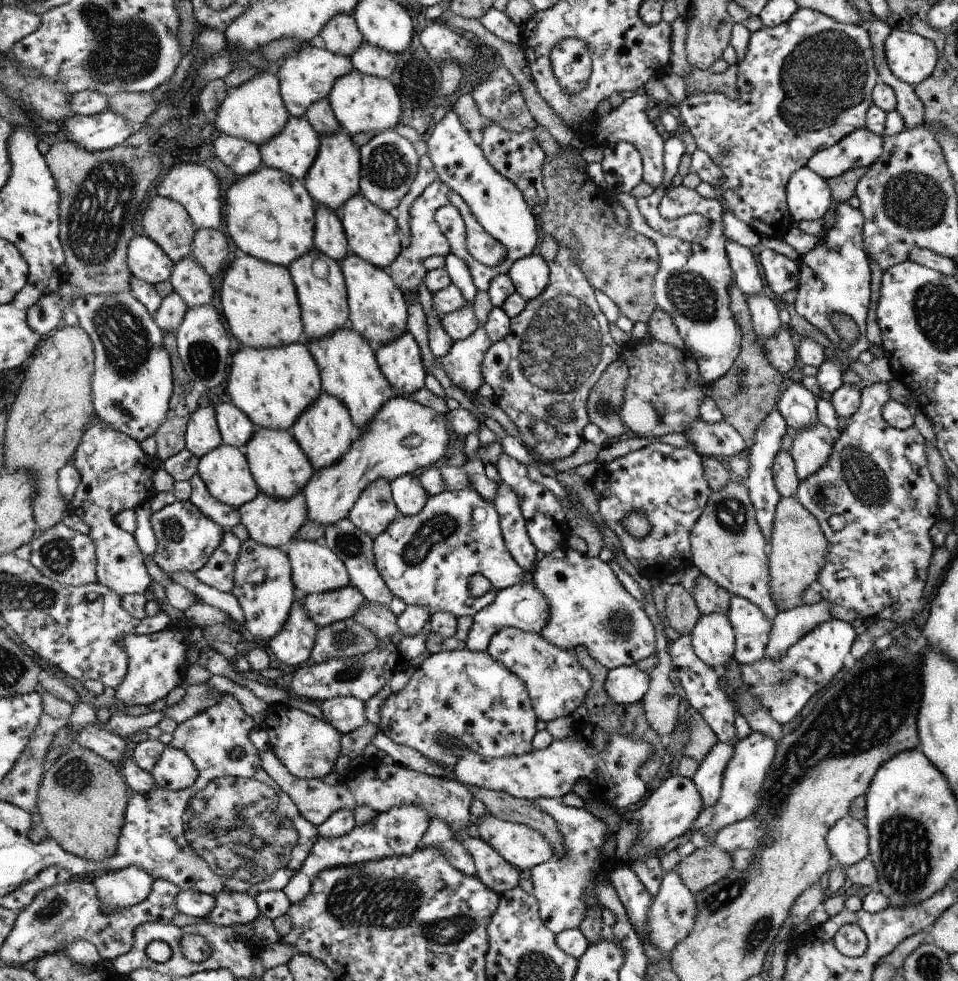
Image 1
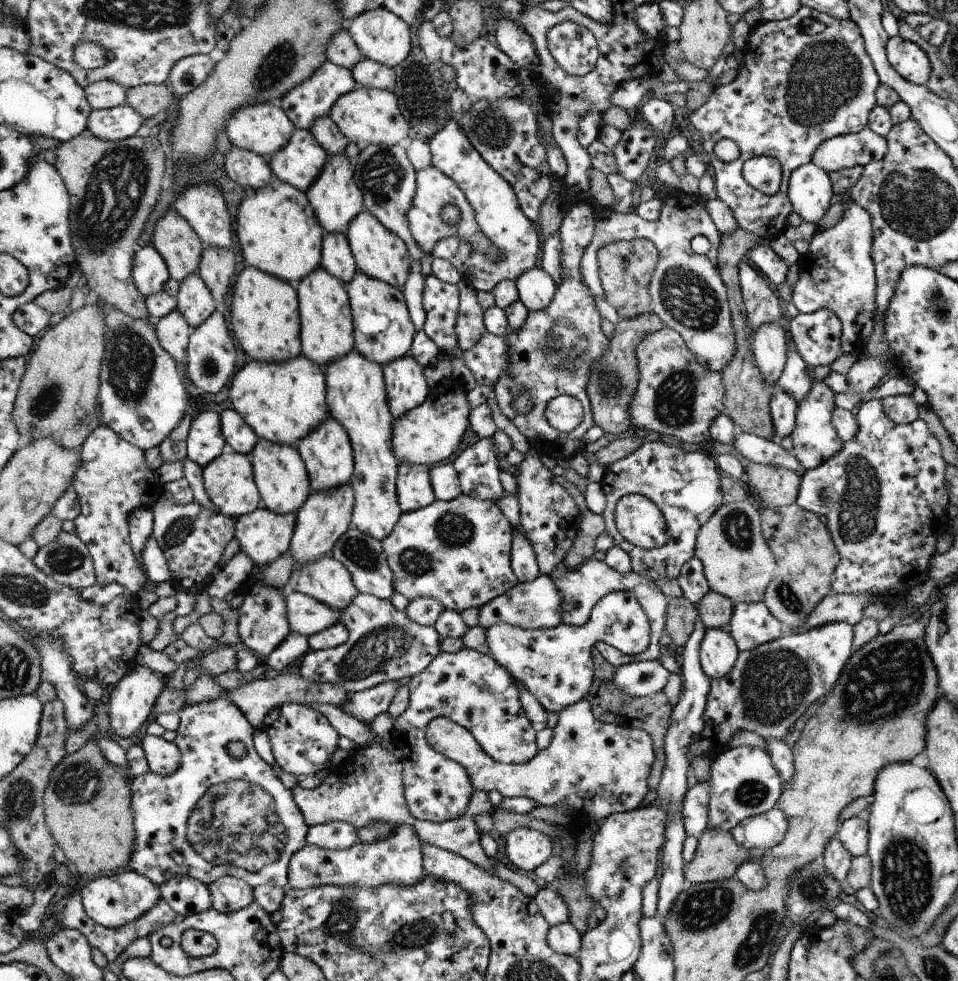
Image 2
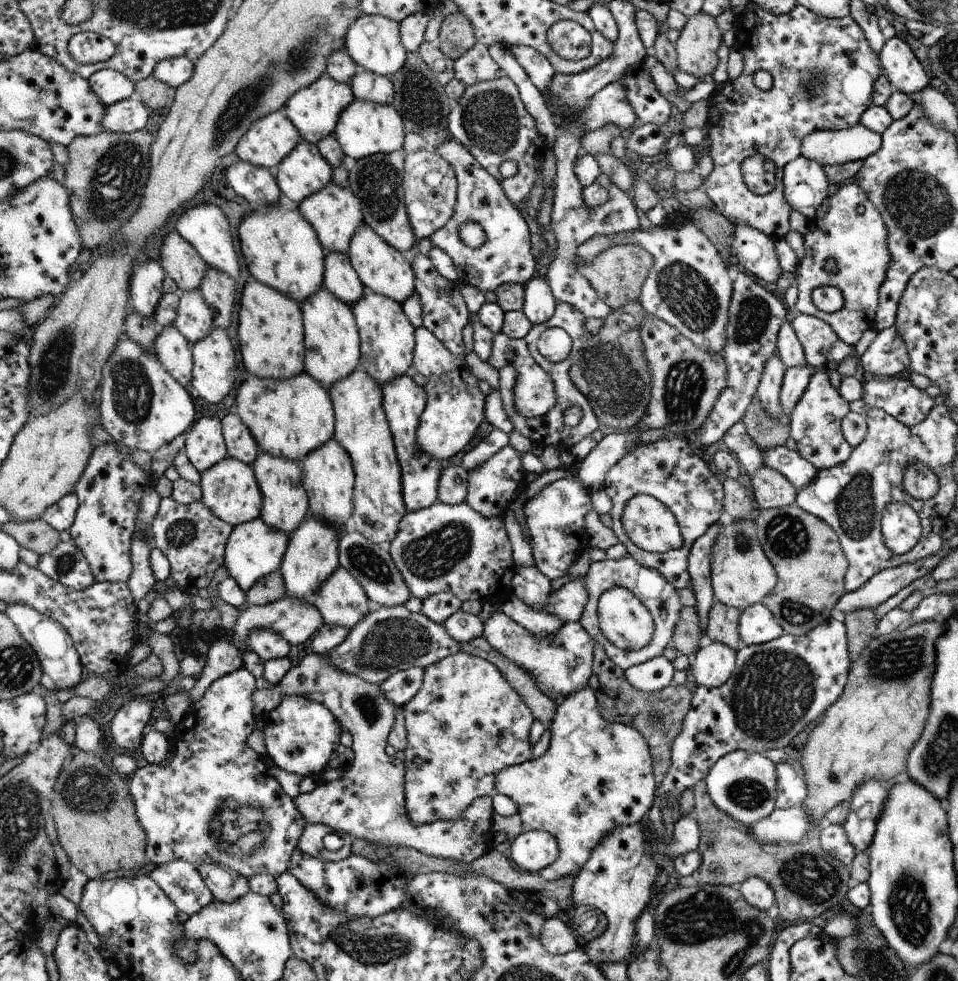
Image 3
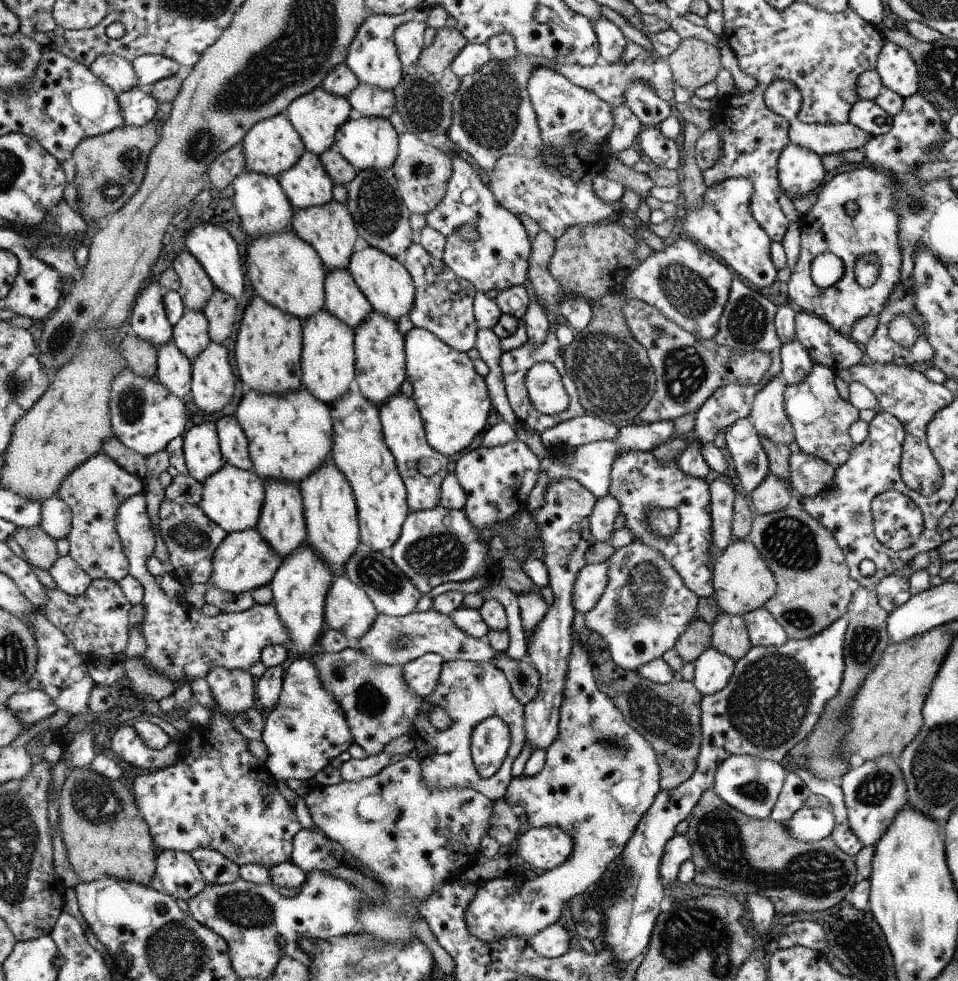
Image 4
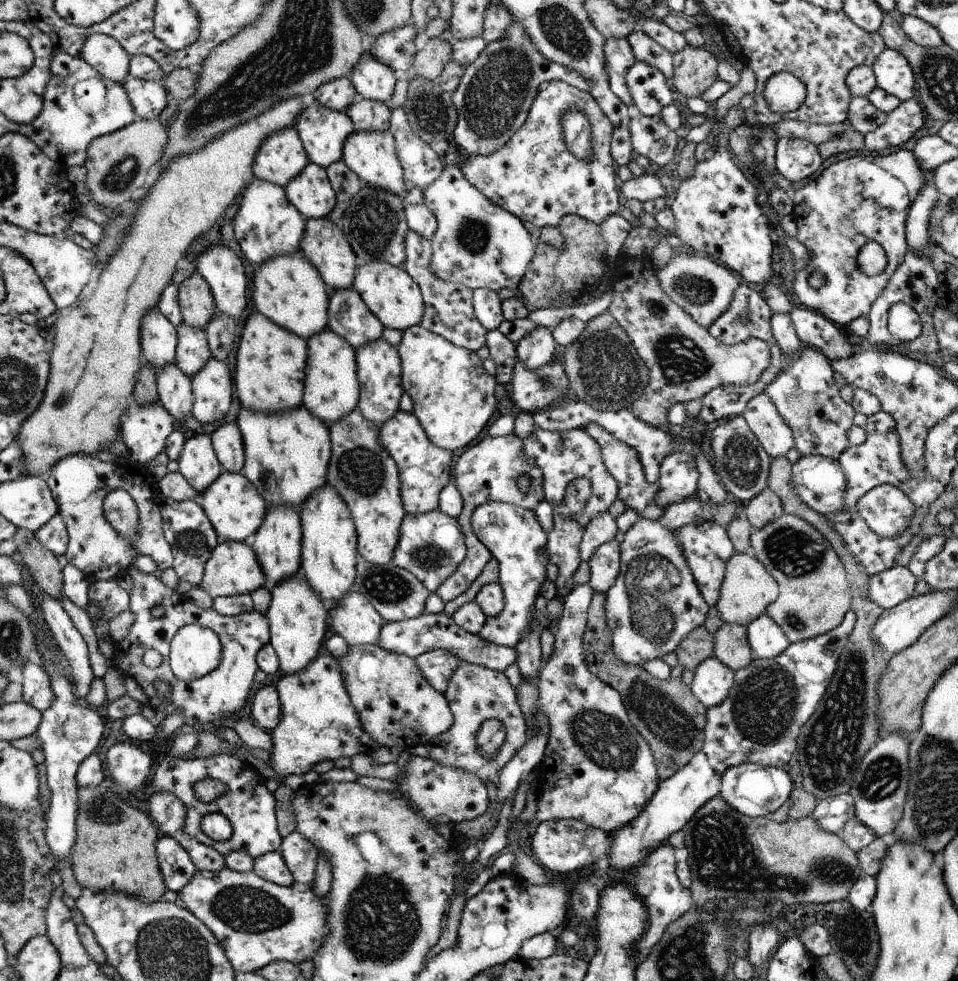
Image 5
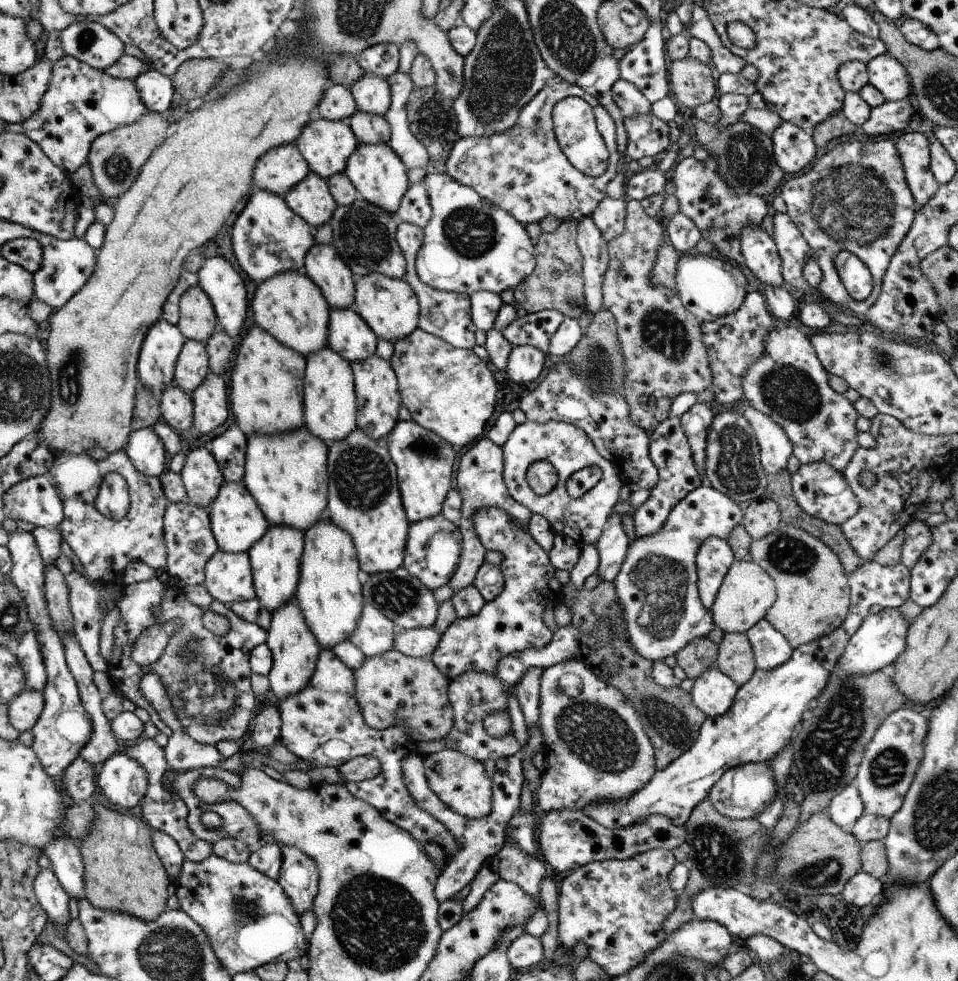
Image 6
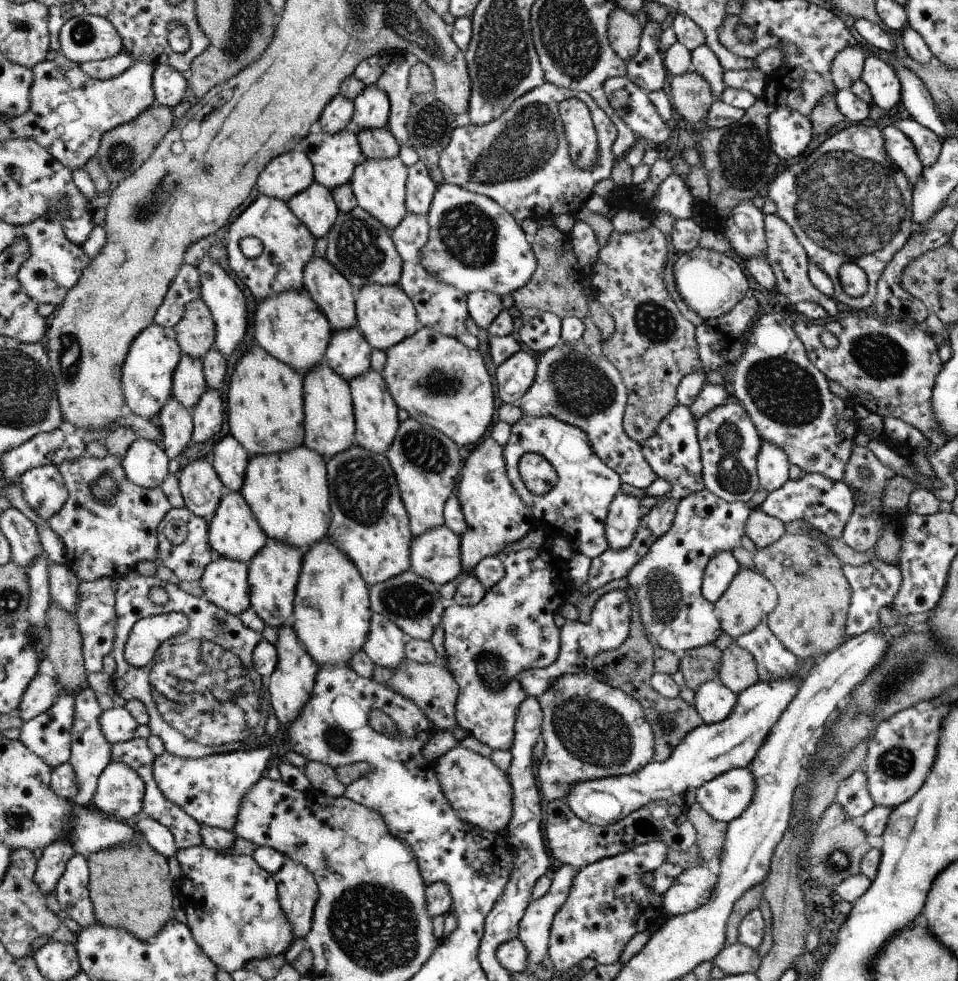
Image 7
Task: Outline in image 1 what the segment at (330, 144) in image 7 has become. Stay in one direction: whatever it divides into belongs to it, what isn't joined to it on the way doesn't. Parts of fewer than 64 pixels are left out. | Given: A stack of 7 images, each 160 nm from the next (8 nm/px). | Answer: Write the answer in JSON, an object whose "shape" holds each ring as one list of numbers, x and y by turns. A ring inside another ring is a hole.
{"shape":[[303,43,297,45,289,57,275,69,277,77,280,79,281,97,289,109,292,117,304,117,308,108,313,102,327,98,334,81,353,69,352,58,348,55,334,54,331,50,317,48,316,46]]}

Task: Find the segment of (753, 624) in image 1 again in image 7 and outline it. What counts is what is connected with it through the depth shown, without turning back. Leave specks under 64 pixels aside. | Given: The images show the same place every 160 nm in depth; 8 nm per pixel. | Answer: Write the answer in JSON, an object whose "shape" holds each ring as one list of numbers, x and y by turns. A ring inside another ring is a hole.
{"shape":[[765,622,735,641,740,648,748,650,754,656,759,681,772,682,780,678,790,678,800,670,799,659,784,648,784,644]]}

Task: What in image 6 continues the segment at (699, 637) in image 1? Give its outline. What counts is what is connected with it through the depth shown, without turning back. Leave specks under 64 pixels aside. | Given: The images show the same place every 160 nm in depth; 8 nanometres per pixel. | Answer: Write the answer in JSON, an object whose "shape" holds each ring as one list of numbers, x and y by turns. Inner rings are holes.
{"shape":[[714,667,696,678,690,694,707,718,718,718,733,706,739,689,728,675]]}

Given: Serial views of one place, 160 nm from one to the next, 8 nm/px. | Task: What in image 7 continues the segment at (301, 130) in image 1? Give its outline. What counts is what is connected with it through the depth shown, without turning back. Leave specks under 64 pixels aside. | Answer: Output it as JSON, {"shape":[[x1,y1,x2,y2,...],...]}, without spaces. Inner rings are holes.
{"shape":[[315,182,306,191,290,198,288,202,293,214,305,224,316,238,326,238,337,223,340,208,333,192]]}

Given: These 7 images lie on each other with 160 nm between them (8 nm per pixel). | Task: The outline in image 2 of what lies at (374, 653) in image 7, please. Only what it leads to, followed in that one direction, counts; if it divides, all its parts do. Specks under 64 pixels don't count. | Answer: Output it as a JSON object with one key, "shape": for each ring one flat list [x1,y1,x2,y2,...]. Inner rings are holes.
{"shape":[[331,554,314,562,295,565,288,580,288,590,306,594,338,614,348,610,358,591,348,568]]}

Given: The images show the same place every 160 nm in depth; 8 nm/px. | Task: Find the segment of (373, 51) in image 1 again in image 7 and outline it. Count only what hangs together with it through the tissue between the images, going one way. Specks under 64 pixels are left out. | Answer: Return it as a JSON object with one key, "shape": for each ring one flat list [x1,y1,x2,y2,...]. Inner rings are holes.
{"shape":[[387,128,382,130,362,130,357,134,361,150,368,160,388,160,399,156,400,144]]}

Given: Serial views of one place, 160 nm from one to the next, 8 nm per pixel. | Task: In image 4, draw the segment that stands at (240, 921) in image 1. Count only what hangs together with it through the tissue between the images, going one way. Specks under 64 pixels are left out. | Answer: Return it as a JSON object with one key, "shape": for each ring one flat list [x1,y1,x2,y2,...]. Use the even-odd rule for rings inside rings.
{"shape":[[201,848,194,849,193,858,200,866,205,881,210,885,229,885,240,878,240,867,218,851]]}

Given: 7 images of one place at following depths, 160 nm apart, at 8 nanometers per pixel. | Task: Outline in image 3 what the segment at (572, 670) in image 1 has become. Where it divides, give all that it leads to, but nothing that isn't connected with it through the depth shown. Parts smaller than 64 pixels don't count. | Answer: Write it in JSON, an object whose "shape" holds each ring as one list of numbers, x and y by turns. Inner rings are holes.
{"shape":[[614,587,601,594,598,604,599,626,611,643,625,651,637,651,650,644,653,618,650,611,626,587],[498,610,485,623,483,637,504,658,528,671,536,686,556,703,584,689,589,684,590,677,593,676,595,643,578,621,564,623,551,637,538,638]]}

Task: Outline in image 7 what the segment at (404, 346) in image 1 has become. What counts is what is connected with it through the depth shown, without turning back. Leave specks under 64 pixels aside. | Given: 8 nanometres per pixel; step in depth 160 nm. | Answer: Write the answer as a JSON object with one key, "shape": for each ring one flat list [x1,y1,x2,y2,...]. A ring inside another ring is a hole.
{"shape":[[408,419,402,422,386,458,389,458,393,468,402,503,408,510,409,526,414,538,445,525,445,504,454,492,462,460,456,443,432,426,418,423,416,419]]}

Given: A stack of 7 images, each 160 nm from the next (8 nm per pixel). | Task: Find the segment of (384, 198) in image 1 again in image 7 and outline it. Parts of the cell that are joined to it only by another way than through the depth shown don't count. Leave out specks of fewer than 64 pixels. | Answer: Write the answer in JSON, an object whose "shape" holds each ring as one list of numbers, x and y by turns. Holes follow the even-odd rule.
{"shape":[[358,205,350,214,338,214,337,223,326,237,326,260,360,291,370,284,398,285,404,273,404,260,398,254,391,232,378,219]]}

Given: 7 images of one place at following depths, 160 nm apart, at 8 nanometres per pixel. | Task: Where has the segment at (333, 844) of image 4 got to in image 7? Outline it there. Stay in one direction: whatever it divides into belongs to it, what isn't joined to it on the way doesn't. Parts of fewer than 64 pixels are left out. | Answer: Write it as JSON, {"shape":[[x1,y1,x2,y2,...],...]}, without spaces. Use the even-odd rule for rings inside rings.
{"shape":[[287,859,282,869,273,875,278,898,294,931,294,940,305,938,312,929,320,888,314,875,301,863]]}

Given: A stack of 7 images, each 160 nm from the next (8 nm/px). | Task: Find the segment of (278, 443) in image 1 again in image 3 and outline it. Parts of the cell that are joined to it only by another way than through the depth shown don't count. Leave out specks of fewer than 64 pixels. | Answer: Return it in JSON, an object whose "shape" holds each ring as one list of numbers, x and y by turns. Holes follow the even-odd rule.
{"shape":[[260,451,260,456,252,463,252,466,264,495,263,521,291,535,291,532,296,530,310,514,309,498,306,489,302,486,303,470,300,462,286,457,275,457,266,451]]}

